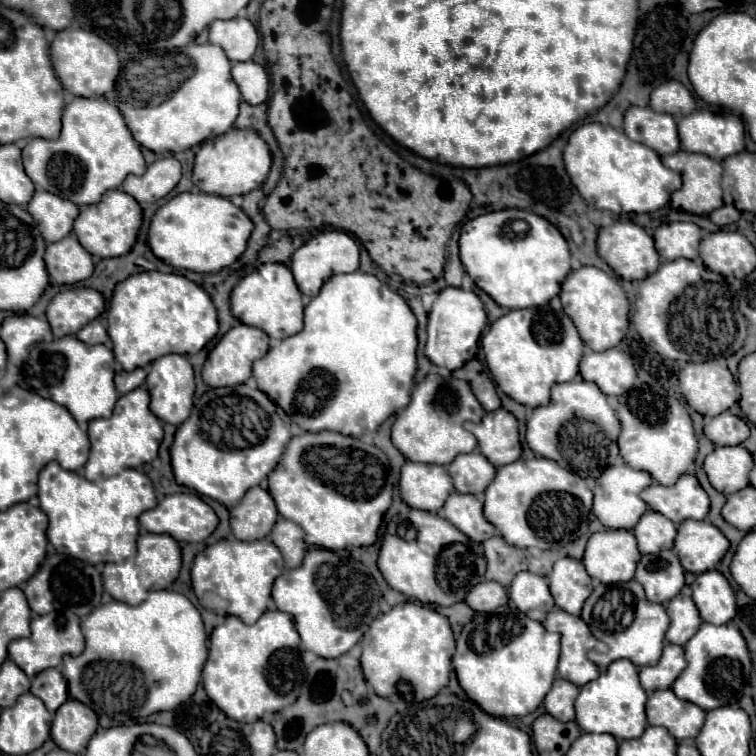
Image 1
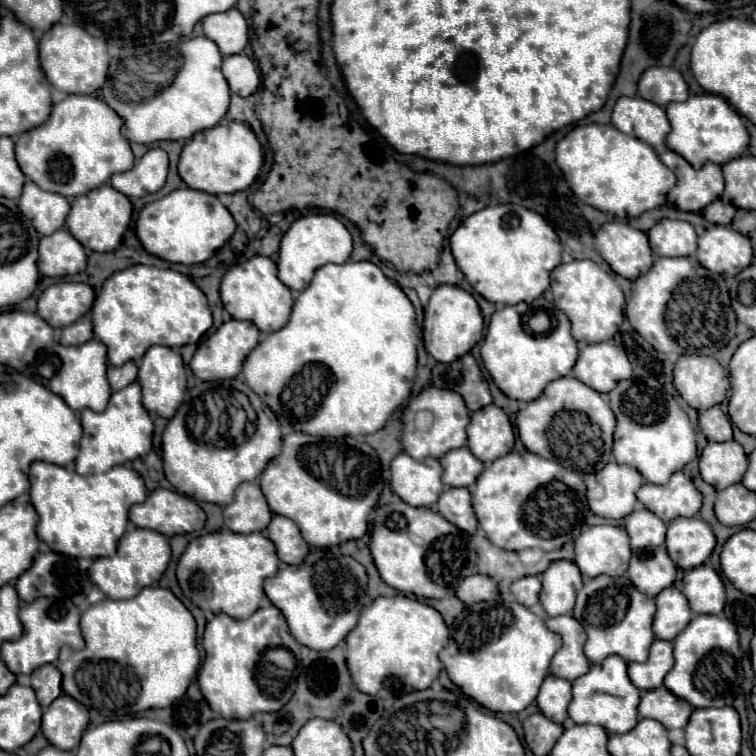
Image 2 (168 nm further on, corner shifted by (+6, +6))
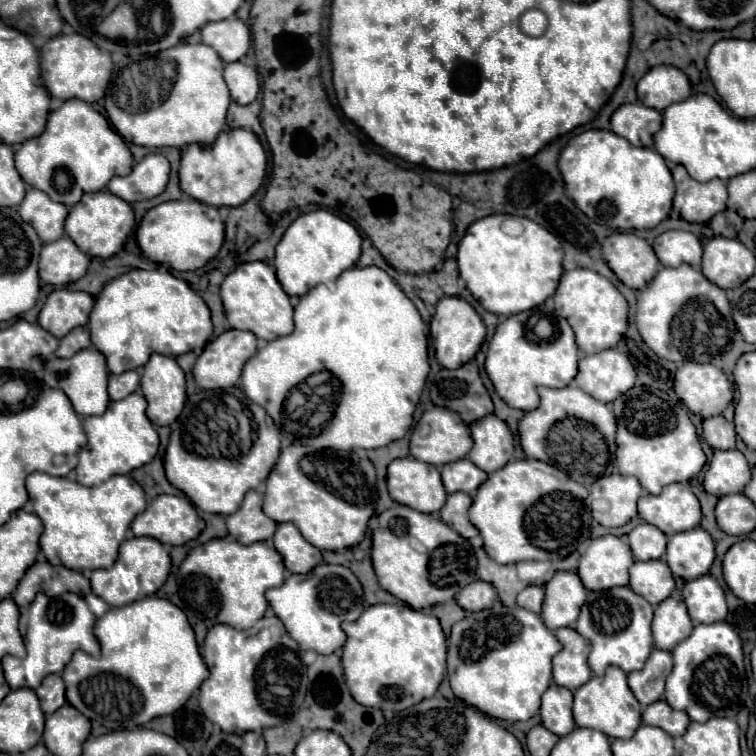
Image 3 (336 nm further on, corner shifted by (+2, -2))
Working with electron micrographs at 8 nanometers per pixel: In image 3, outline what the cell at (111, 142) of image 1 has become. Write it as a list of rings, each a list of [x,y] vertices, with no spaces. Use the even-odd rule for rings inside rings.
[[[66,100],[58,110],[50,112],[46,130],[36,138],[26,140],[22,148],[16,150],[14,162],[24,182],[34,188],[40,188],[42,192],[52,196],[52,200],[66,206],[74,206],[76,202],[80,202],[80,196],[84,196],[86,192],[100,192],[110,178],[126,176],[132,170],[132,154],[124,140],[118,136],[116,130],[110,128],[110,124],[100,112],[96,112],[90,104],[82,100]]]

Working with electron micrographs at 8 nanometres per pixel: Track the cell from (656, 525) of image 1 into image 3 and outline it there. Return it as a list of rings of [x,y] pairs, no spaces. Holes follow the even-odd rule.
[[[638,524],[628,534],[628,544],[632,548],[634,560],[658,560],[666,552],[666,536],[652,524]]]

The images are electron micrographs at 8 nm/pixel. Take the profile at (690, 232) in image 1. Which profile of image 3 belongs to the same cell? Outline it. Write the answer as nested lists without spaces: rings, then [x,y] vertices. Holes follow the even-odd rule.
[[[668,230],[654,240],[654,252],[664,266],[680,266],[690,264],[700,268],[702,260],[702,244],[700,240],[686,230]]]

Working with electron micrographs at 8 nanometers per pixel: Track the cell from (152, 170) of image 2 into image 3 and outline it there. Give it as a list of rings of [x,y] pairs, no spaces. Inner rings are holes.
[[[146,154],[128,176],[114,176],[108,190],[126,202],[148,200],[164,192],[168,184],[170,164],[162,154]]]

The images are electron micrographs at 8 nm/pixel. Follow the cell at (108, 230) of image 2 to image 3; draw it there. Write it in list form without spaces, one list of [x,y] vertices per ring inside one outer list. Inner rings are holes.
[[[100,190],[88,196],[82,196],[80,204],[72,206],[72,210],[66,216],[64,230],[66,234],[74,240],[74,244],[88,256],[100,256],[100,258],[110,258],[114,256],[124,240],[128,238],[130,230],[134,228],[134,212],[128,202],[122,198],[110,194],[108,190]]]

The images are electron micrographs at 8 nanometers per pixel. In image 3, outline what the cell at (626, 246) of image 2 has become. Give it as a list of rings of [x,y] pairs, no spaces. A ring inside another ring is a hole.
[[[634,232],[610,234],[602,244],[602,254],[616,278],[634,290],[650,284],[660,268],[652,246]]]

